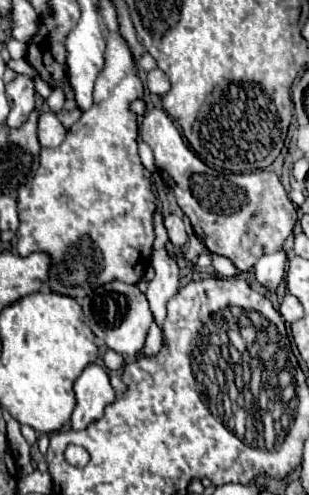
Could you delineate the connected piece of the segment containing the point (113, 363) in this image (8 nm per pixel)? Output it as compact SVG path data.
M107 350L103 357L103 360L108 370L120 369L124 364L122 355L114 352L113 350Z

